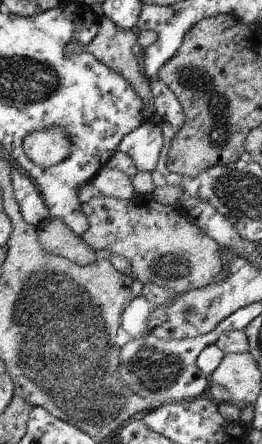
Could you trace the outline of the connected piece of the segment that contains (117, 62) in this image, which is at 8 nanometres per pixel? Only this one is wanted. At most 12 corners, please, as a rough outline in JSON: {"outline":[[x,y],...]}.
{"outline":[[103,16],[87,51],[130,80],[156,115],[150,81],[133,53],[137,31]]}

